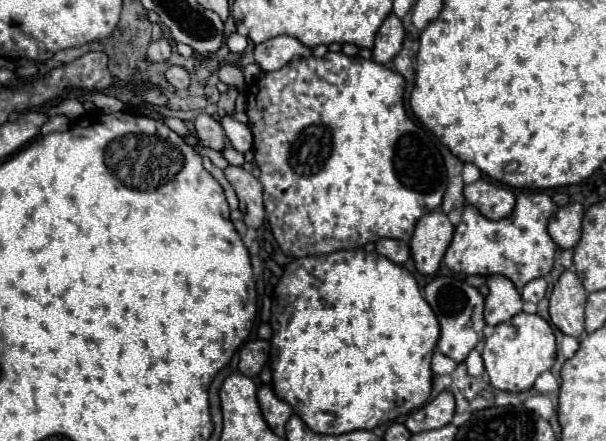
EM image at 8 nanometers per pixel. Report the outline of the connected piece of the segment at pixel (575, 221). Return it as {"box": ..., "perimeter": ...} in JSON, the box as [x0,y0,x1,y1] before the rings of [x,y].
{"box":[548,202,584,250],"perimeter":[[[576,202],[576,204],[562,206],[554,214],[554,218],[550,218],[548,232],[560,248],[566,250],[566,248],[574,248],[578,244],[582,216],[584,216],[584,208],[582,208],[582,204]]]}

